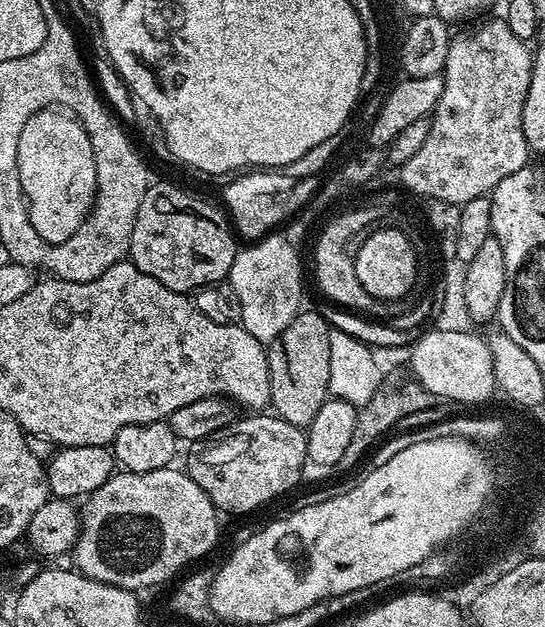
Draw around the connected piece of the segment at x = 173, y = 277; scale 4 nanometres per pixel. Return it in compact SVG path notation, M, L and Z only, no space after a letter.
M165 181L150 184L143 203L139 203L139 215L135 215L128 260L176 293L189 295L206 285L224 282L239 250L239 241L226 214L218 209L184 193L177 185Z

